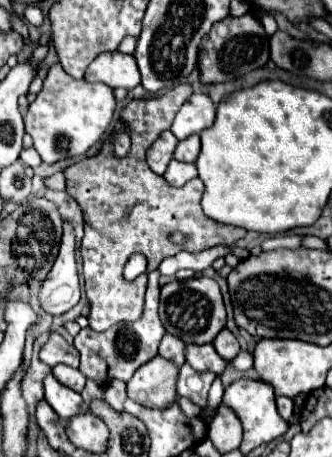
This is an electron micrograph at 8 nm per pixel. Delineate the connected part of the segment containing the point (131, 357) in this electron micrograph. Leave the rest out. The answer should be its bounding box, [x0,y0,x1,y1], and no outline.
[75,271,165,385]

